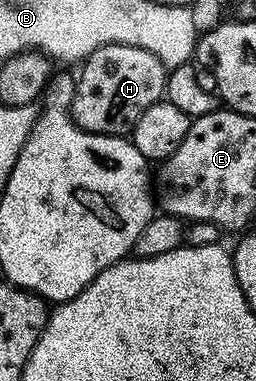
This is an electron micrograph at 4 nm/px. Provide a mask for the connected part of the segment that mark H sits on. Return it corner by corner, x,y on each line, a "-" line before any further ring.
104,45
94,53
90,53
80,66
81,74
77,77
77,86
71,90
69,111
73,121
79,128
88,133
102,133
108,137
119,137
128,134
133,124
156,101
162,100
165,95
165,78
167,70
165,64
151,51
143,51
143,47
134,45

